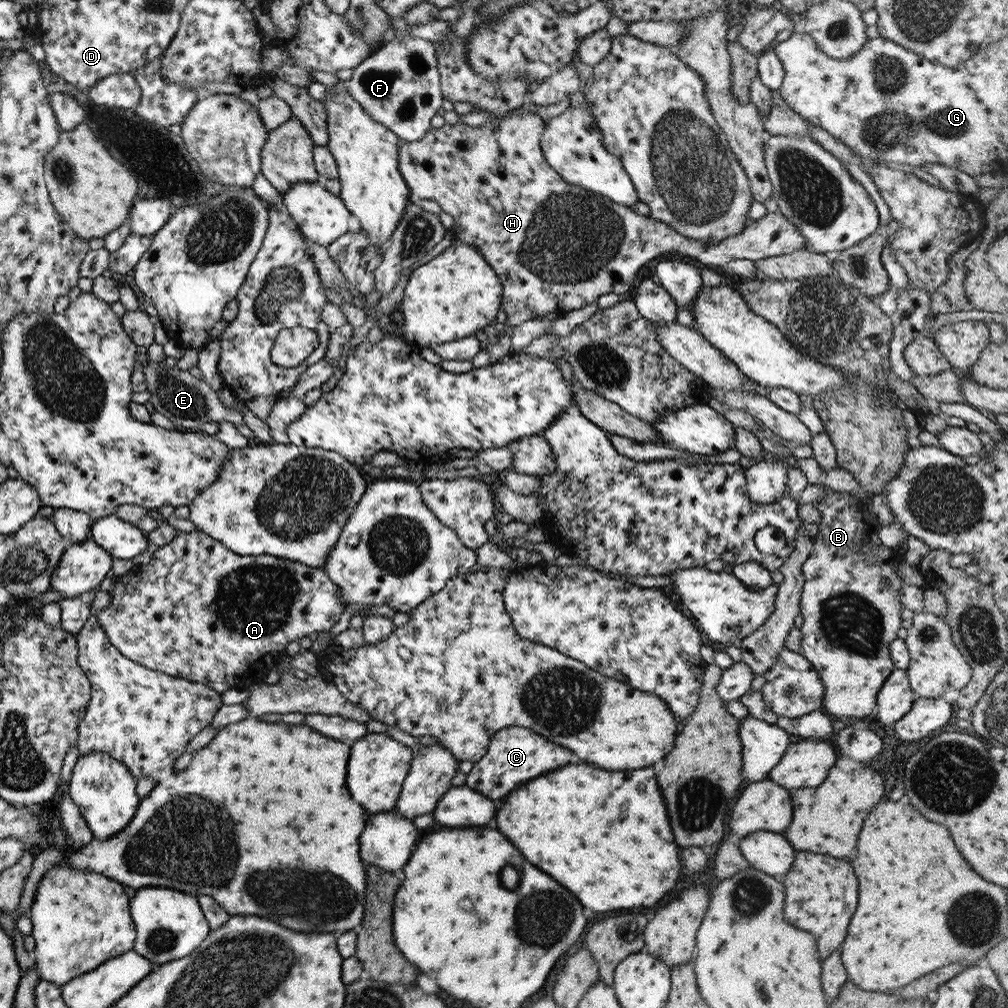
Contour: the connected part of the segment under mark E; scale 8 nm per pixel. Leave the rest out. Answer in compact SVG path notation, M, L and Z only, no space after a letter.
M151 344L146 347L142 373L147 392L149 392L149 404L153 410L163 414L171 424L180 430L198 430L209 421L226 421L235 425L243 424L241 415L227 407L223 407L215 392L203 378L195 378L188 371L168 367L165 365L165 354L162 346Z

